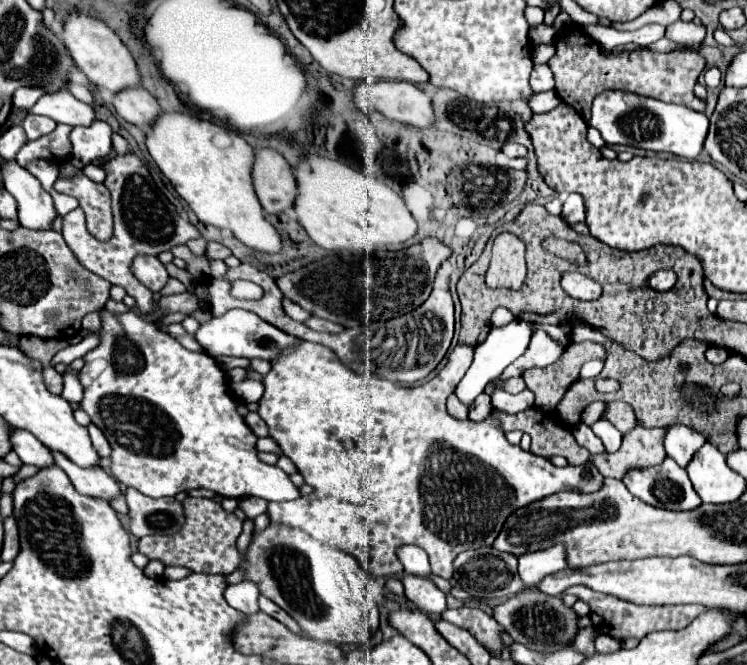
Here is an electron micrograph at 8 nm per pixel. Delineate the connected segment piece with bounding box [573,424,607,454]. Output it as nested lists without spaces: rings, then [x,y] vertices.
[[[577,424],[573,428],[575,440],[579,446],[585,446],[589,450],[589,454],[605,454],[607,450],[603,448],[603,442],[591,432],[591,428],[587,424]]]

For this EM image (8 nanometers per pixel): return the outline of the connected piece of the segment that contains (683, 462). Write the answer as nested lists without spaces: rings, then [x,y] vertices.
[[[675,424],[667,428],[667,436],[665,436],[665,450],[667,456],[673,458],[679,466],[687,468],[687,464],[691,462],[691,458],[695,456],[695,452],[705,444],[705,436],[701,436],[699,432],[683,426],[683,424]]]

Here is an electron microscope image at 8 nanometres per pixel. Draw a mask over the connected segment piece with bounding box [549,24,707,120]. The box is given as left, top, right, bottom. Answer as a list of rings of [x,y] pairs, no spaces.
[[[569,24],[563,30],[563,42],[557,44],[555,56],[549,60],[549,68],[555,74],[557,96],[565,104],[573,106],[587,120],[593,98],[603,90],[623,90],[623,92],[643,94],[703,112],[707,108],[707,102],[693,94],[693,86],[697,80],[697,60],[703,58],[699,54],[689,54],[689,52],[655,54],[649,50],[605,56],[599,44],[595,44],[579,24]]]

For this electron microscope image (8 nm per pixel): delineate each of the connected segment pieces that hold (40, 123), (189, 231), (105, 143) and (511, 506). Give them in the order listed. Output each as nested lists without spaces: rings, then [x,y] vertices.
[[[27,114],[23,120],[23,128],[29,140],[35,140],[43,134],[49,134],[51,130],[55,130],[55,122],[47,120],[47,116],[37,116],[37,114]]]
[[[127,152],[127,154],[117,154],[109,160],[105,160],[103,164],[99,164],[107,178],[105,178],[105,186],[111,192],[111,200],[113,200],[113,216],[115,216],[115,232],[113,238],[107,242],[99,242],[95,240],[83,222],[83,210],[71,210],[67,216],[63,216],[63,238],[67,242],[67,246],[75,252],[75,256],[79,258],[79,262],[89,268],[91,272],[95,272],[97,276],[109,280],[115,286],[121,286],[127,290],[127,294],[131,294],[137,300],[137,308],[141,312],[151,312],[153,308],[153,292],[143,288],[143,284],[139,284],[129,270],[129,264],[133,260],[135,254],[161,254],[165,250],[171,250],[175,244],[185,244],[191,238],[199,238],[201,232],[187,220],[183,220],[175,206],[169,204],[169,200],[159,194],[159,190],[155,190],[155,182],[147,170],[147,166],[135,156],[135,152]]]
[[[93,120],[91,126],[75,126],[71,130],[71,162],[83,168],[91,162],[103,160],[111,152],[111,126],[101,120]]]
[[[305,342],[305,344],[299,344],[299,348],[295,348],[295,352],[287,352],[287,356],[279,356],[279,360],[275,360],[271,372],[263,378],[263,384],[265,384],[265,394],[263,398],[259,400],[259,416],[267,422],[269,426],[269,436],[275,438],[283,450],[283,454],[287,458],[293,460],[293,464],[297,466],[299,474],[305,478],[305,482],[309,486],[313,486],[313,492],[309,496],[301,496],[297,500],[291,500],[291,502],[269,502],[269,508],[267,508],[267,516],[269,516],[269,522],[271,524],[281,524],[281,526],[289,526],[289,528],[299,528],[303,532],[307,532],[311,538],[319,540],[321,544],[327,544],[327,546],[333,546],[333,548],[339,548],[351,556],[355,556],[359,560],[359,564],[371,572],[373,576],[389,576],[389,574],[395,574],[399,572],[399,560],[395,556],[395,548],[399,544],[415,544],[419,548],[423,548],[427,554],[429,554],[429,562],[431,562],[431,570],[433,574],[437,576],[443,576],[447,580],[453,578],[453,560],[457,558],[457,554],[465,552],[465,550],[477,550],[477,548],[485,548],[485,546],[491,546],[493,540],[497,538],[497,534],[501,532],[505,520],[509,518],[509,514],[513,514],[515,510],[519,508],[525,508],[537,500],[543,500],[545,496],[551,496],[551,494],[557,494],[557,492],[563,492],[563,490],[577,490],[581,494],[591,494],[591,492],[597,492],[601,490],[603,486],[603,476],[599,474],[599,470],[593,466],[593,462],[589,460],[587,464],[581,464],[581,466],[565,466],[565,468],[557,468],[553,466],[547,458],[543,456],[535,456],[531,452],[525,452],[521,450],[519,446],[511,446],[499,426],[499,422],[489,416],[487,420],[483,422],[471,422],[471,420],[465,420],[465,422],[459,422],[455,418],[451,418],[445,410],[445,400],[449,396],[449,390],[451,386],[457,386],[461,378],[465,375],[469,366],[472,363],[475,348],[473,346],[455,346],[455,350],[449,354],[449,360],[447,364],[437,372],[435,378],[427,380],[425,384],[421,386],[415,386],[415,388],[405,388],[405,386],[399,386],[399,384],[393,384],[389,380],[383,380],[379,376],[369,376],[369,378],[363,378],[359,376],[357,372],[349,370],[347,366],[343,366],[335,352],[331,348],[325,348],[323,344],[315,344],[315,342]]]

